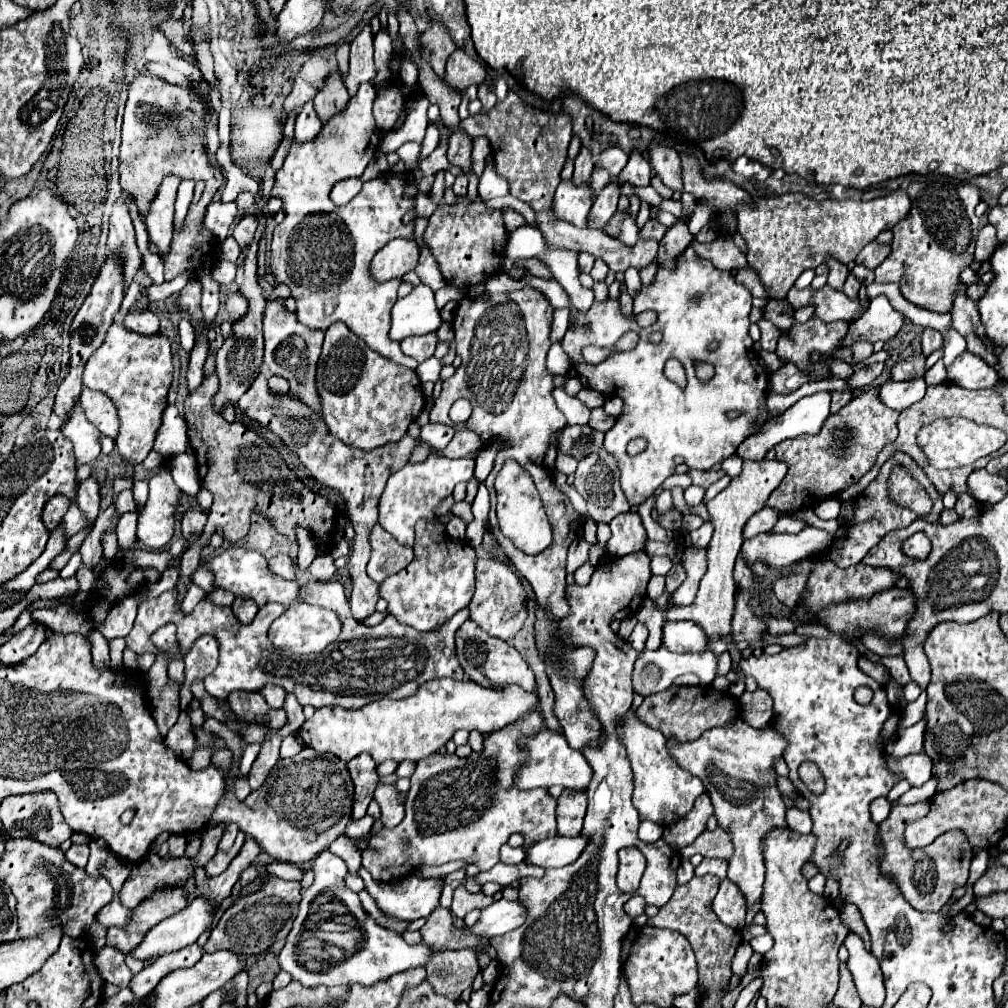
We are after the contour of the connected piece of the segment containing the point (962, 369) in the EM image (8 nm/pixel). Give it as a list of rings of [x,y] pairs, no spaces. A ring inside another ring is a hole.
[[[969,351],[961,353],[947,369],[947,377],[949,381],[953,381],[959,387],[965,389],[993,389],[999,383],[1007,383],[1007,379],[1003,379],[997,369],[989,367],[979,355],[973,355]]]

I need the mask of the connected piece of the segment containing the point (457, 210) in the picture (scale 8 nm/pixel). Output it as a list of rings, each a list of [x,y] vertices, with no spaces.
[[[467,197],[457,201],[457,205],[437,207],[423,239],[439,263],[445,283],[469,289],[471,285],[485,285],[489,277],[499,273],[505,257],[507,229],[503,223],[503,209],[489,209],[483,201],[471,203]]]

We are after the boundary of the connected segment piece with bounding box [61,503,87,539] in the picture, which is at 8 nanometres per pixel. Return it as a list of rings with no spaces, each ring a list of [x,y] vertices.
[[[75,503],[69,507],[69,511],[65,513],[65,517],[63,517],[63,521],[61,521],[63,533],[65,533],[67,539],[73,537],[75,533],[79,533],[86,524],[87,521],[84,519],[83,515],[81,515],[81,511],[79,511],[79,507],[77,507]]]

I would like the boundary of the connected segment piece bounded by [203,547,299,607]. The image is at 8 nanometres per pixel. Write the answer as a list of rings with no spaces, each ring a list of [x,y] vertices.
[[[229,547],[221,555],[213,557],[209,563],[203,563],[203,565],[213,569],[217,587],[231,591],[235,597],[253,597],[259,607],[263,607],[269,601],[277,601],[285,607],[293,607],[299,597],[297,581],[285,581],[273,571],[269,571],[267,559],[257,551],[251,551],[245,547]]]

